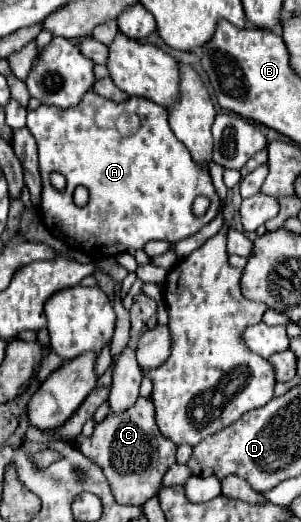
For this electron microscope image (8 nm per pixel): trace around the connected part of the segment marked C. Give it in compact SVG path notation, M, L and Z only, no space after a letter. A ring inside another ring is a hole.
M138 396L136 404L124 412L110 412L90 438L80 438L80 450L106 474L112 494L118 504L142 506L148 498L158 494L162 476L176 462L176 444L162 436L154 422L154 404L150 398Z

